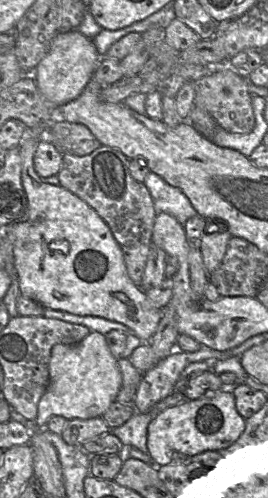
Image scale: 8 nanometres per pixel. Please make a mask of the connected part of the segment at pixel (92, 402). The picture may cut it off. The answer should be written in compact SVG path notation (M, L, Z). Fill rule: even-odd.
M91 331L76 344L56 344L51 350L49 384L39 401L34 425L44 429L52 416L66 420L102 417L116 401L122 386L122 375L117 360L111 353L105 335Z

